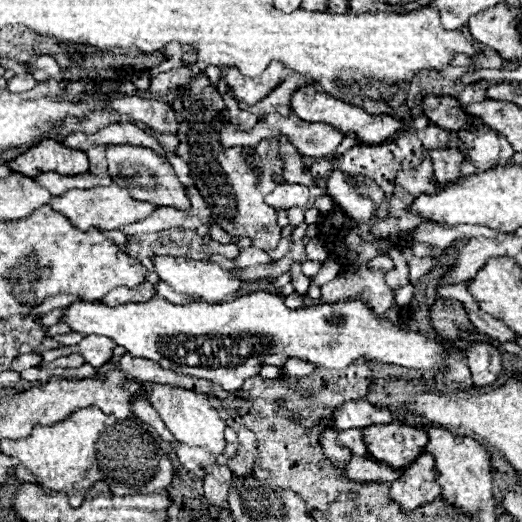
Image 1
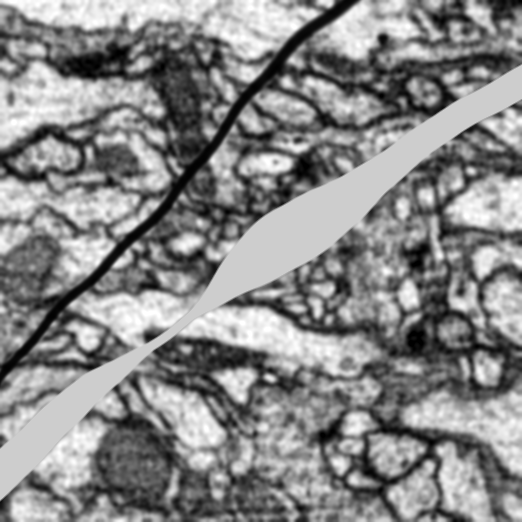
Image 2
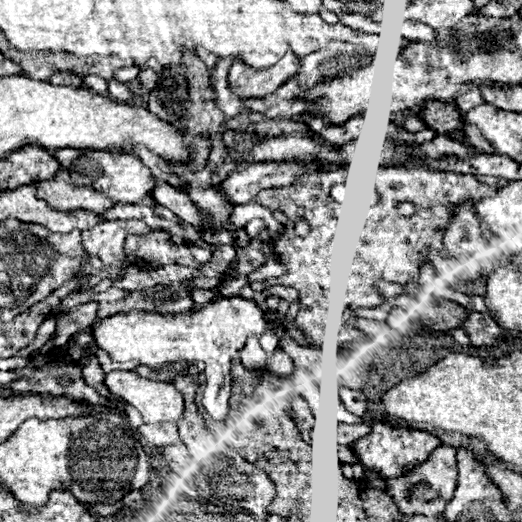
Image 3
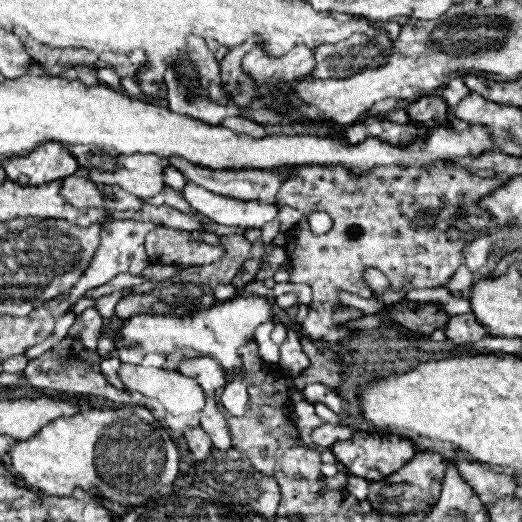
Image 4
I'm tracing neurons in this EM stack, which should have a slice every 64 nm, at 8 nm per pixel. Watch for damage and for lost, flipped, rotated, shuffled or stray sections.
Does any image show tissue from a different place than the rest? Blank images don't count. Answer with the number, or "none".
none

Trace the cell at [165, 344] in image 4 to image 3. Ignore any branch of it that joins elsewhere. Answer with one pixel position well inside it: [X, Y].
[211, 337]

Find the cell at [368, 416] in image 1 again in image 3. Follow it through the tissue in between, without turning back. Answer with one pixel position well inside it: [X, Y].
[355, 402]

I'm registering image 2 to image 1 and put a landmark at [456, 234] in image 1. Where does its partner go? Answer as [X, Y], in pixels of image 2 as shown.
[459, 239]

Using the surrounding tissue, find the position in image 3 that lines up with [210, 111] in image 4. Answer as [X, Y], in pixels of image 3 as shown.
[193, 115]

